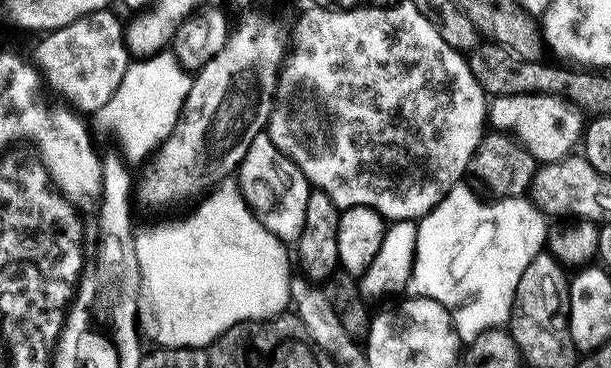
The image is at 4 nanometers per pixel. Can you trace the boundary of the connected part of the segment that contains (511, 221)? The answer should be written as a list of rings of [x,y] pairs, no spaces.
[[[461,182],[455,184],[453,188],[442,198],[442,202],[438,202],[438,206],[430,209],[426,215],[420,217],[416,224],[416,258],[412,267],[412,277],[408,280],[406,289],[409,297],[425,296],[431,300],[437,300],[443,308],[447,308],[452,313],[456,322],[456,331],[464,338],[475,338],[481,334],[487,333],[489,330],[496,330],[499,324],[507,325],[512,315],[512,303],[514,302],[514,294],[518,290],[518,278],[522,278],[522,270],[526,270],[526,266],[530,266],[530,262],[542,251],[546,241],[549,239],[550,224],[546,219],[545,213],[541,212],[531,199],[524,196],[511,196],[505,200],[492,200],[485,202],[477,193],[473,192],[467,183]]]

